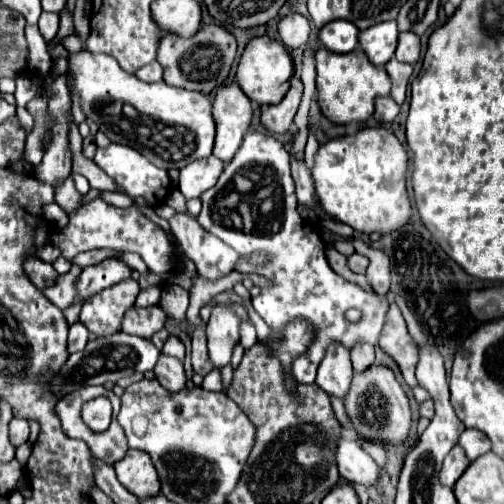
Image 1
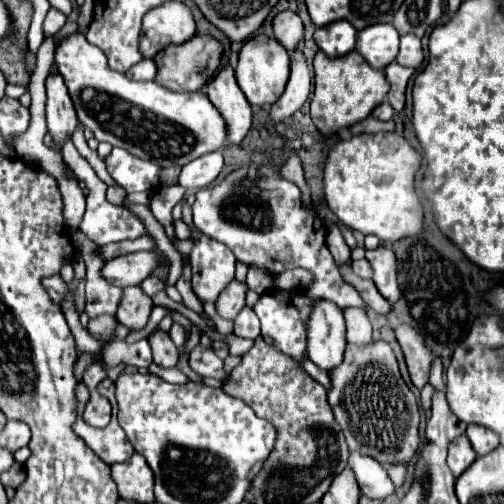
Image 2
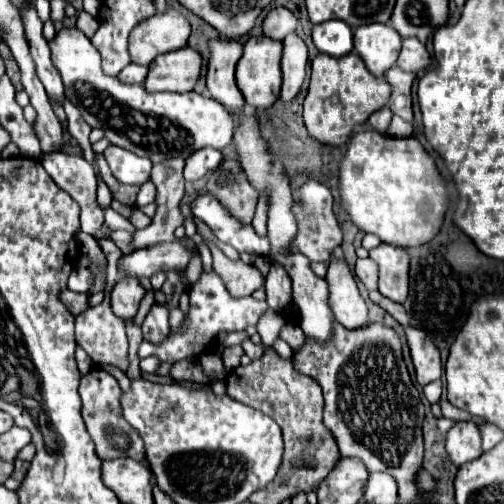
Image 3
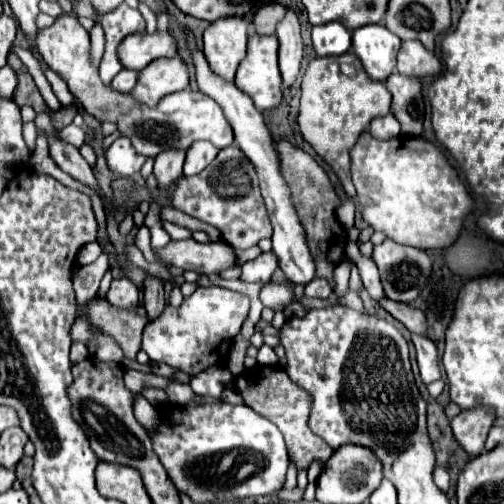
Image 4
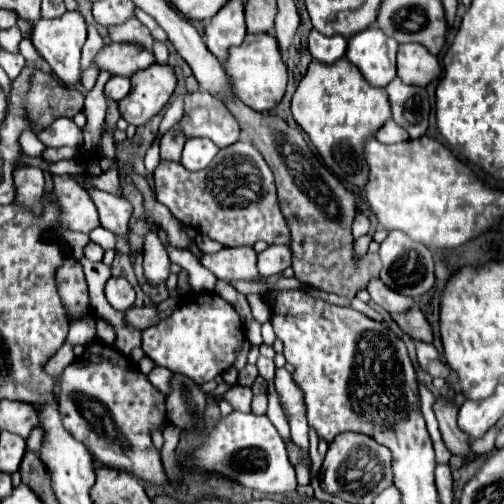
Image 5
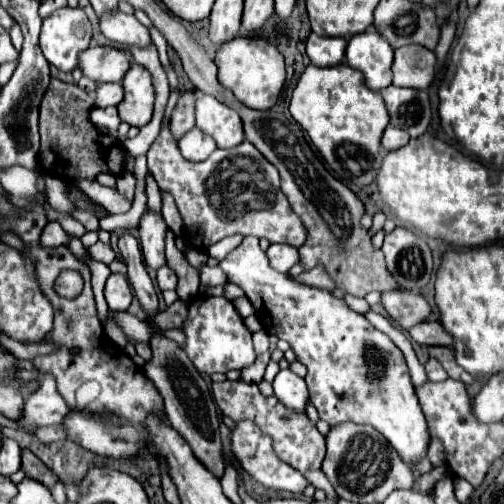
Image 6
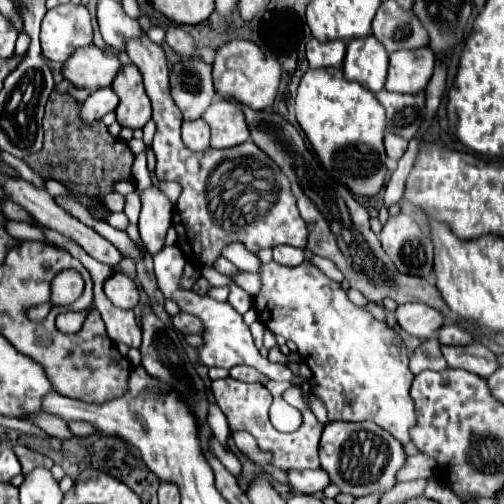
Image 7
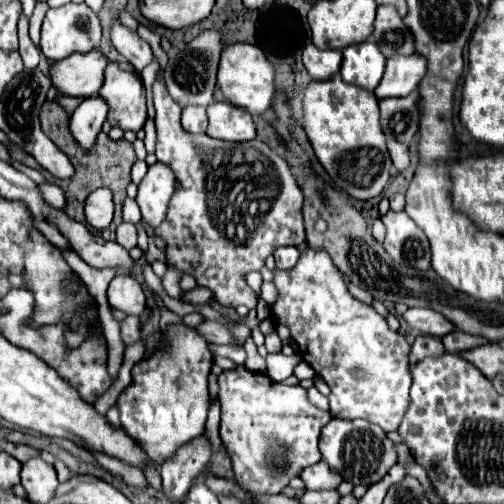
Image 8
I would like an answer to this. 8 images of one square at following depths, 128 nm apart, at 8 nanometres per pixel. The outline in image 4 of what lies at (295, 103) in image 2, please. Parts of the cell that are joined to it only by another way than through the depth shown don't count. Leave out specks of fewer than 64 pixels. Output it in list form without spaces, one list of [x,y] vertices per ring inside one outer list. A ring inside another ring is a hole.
[[[286,8],[284,20],[280,20],[276,28],[276,36],[280,42],[278,56],[280,56],[280,72],[284,78],[284,84],[294,84],[298,72],[300,72],[300,60],[302,60],[302,38],[300,38],[300,22],[292,8]]]

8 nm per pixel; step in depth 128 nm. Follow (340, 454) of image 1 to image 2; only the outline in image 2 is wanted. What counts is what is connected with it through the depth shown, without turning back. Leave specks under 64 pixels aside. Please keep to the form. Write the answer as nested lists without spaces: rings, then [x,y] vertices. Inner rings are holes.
[[[352,452],[348,458],[348,466],[354,470],[358,486],[364,496],[372,500],[380,500],[380,498],[388,498],[390,494],[394,494],[396,486],[392,484],[390,476],[376,460],[366,458],[358,452]]]

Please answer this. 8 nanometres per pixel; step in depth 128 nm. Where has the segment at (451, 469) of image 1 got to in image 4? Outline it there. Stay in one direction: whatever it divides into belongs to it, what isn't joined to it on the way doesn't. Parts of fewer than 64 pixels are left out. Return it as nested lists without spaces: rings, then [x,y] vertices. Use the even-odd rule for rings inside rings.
[[[488,408],[462,410],[456,418],[452,418],[452,432],[460,442],[460,446],[470,456],[476,456],[484,450],[488,430],[494,426],[494,420],[496,416],[492,416]]]

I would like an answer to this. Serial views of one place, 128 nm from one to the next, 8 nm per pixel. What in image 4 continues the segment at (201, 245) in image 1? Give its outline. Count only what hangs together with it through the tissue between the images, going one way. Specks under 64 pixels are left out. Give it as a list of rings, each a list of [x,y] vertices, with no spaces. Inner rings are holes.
[[[317,278],[304,287],[304,295],[308,298],[326,299],[333,290],[327,280]],[[220,286],[198,288],[192,296],[184,298],[178,308],[168,304],[164,312],[144,328],[142,350],[152,362],[164,362],[188,376],[196,376],[212,366],[224,366],[232,340],[240,332],[248,310],[250,300],[244,294]]]

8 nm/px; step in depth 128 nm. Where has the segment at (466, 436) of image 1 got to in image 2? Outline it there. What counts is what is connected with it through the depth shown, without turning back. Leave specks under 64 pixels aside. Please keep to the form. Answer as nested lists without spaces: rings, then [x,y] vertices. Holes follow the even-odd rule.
[[[470,424],[470,426],[468,426],[466,436],[470,438],[470,444],[472,444],[472,448],[478,452],[478,456],[488,454],[490,450],[494,450],[494,448],[500,444],[500,438],[498,438],[494,432],[490,432],[490,428],[476,426],[476,424]]]

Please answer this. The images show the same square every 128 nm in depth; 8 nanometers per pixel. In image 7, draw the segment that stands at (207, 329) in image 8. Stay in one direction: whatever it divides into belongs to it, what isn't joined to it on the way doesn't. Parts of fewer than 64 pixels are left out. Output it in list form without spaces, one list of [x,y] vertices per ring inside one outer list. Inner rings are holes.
[[[180,312],[178,316],[174,316],[174,326],[178,330],[182,330],[184,334],[204,334],[204,324],[200,324],[200,320],[192,314],[186,314],[186,312]]]

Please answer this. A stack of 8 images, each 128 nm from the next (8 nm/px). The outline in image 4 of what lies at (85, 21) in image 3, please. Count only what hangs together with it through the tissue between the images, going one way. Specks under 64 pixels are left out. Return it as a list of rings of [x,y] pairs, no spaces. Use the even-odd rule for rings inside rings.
[[[96,23],[96,26],[90,30],[90,38],[92,38],[92,48],[90,48],[90,54],[92,54],[92,62],[94,64],[100,64],[102,60],[102,54],[104,54],[104,32],[100,28],[100,24]]]

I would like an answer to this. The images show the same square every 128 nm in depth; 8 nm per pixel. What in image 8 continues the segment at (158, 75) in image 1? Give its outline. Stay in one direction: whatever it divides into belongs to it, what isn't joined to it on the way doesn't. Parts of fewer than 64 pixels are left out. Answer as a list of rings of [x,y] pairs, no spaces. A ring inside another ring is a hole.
[[[92,96],[92,98],[84,98],[82,104],[70,116],[70,132],[88,154],[96,146],[96,136],[102,130],[106,114],[108,114],[108,106],[104,104],[104,100]]]

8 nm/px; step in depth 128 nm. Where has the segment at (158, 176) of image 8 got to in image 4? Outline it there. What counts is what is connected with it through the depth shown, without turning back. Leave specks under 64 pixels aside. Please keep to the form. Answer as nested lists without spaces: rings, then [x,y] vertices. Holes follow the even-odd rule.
[[[146,274],[144,280],[144,308],[150,316],[150,320],[158,318],[162,314],[166,306],[166,298],[164,298],[164,282],[156,276]]]

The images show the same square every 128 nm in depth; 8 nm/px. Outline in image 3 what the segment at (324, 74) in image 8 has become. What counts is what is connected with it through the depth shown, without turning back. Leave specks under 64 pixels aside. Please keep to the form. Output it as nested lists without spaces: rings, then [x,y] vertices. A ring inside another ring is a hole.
[[[328,20],[328,24],[316,24],[312,30],[316,48],[330,56],[346,56],[352,52],[352,30],[342,20]]]

